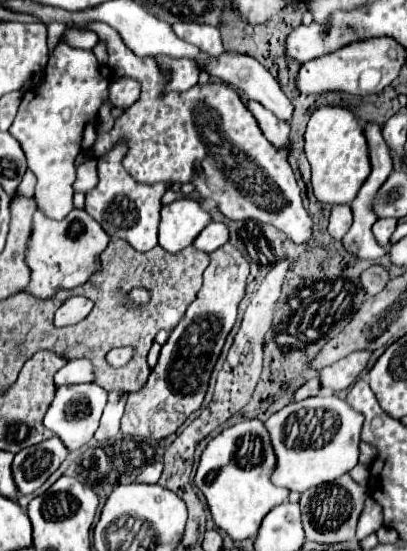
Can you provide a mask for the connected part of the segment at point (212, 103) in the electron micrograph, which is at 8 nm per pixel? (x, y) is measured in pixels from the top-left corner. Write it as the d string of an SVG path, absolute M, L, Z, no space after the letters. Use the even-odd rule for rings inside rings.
M93 23L87 25L85 29L93 29L99 33L101 41L107 45L109 53L109 67L115 75L121 77L131 77L141 85L141 95L139 99L123 111L121 117L115 119L111 131L107 133L97 133L97 139L91 147L95 157L103 157L109 153L117 143L123 143L127 147L127 153L123 157L123 167L127 173L141 183L153 185L153 183L193 183L197 193L203 199L213 199L219 207L219 211L231 219L257 219L263 223L271 223L277 229L281 229L291 241L295 243L305 243L311 237L311 217L303 209L301 203L301 189L295 181L293 169L287 161L287 149L285 147L275 147L273 143L267 143L267 137L259 129L259 123L255 121L253 113L243 105L239 99L237 91L225 83L215 83L209 81L205 85L197 83L187 91L165 91L165 85L171 81L171 75L165 73L155 57L139 57L135 55L121 35L105 25L105 23Z

